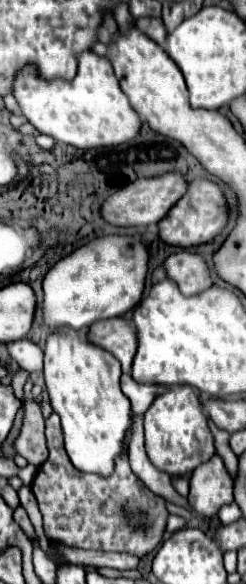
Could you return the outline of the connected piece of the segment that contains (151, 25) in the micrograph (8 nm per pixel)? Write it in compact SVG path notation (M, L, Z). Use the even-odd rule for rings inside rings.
M142 17L142 19L136 19L136 27L138 27L144 35L148 35L148 39L152 39L152 41L158 43L160 47L164 47L164 43L166 43L166 29L164 29L162 19Z

